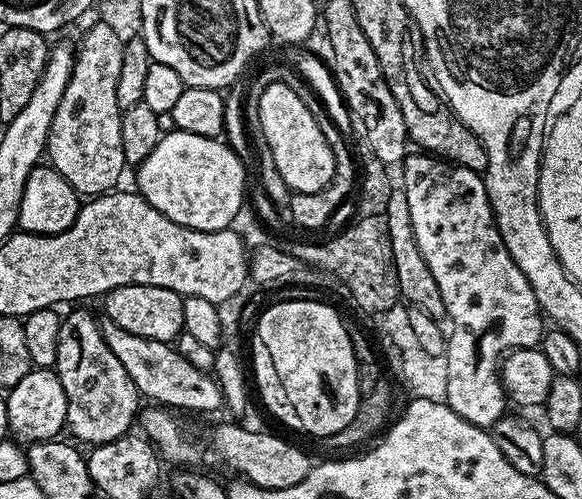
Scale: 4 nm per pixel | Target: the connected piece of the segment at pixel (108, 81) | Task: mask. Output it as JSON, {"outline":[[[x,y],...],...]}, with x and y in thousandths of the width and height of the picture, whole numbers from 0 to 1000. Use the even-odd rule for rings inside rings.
{"outline":[[[165,46],[144,70],[136,98],[132,90],[129,132],[125,134],[125,150],[119,158],[119,174],[112,174],[112,190],[105,190],[98,230],[91,230],[79,313],[93,339],[137,391],[175,391],[196,381],[203,373],[198,369],[203,367],[204,353],[210,351],[211,339],[215,341],[211,305],[208,303],[208,220],[201,214],[201,150],[208,150],[211,86],[192,54],[175,46]]]}

